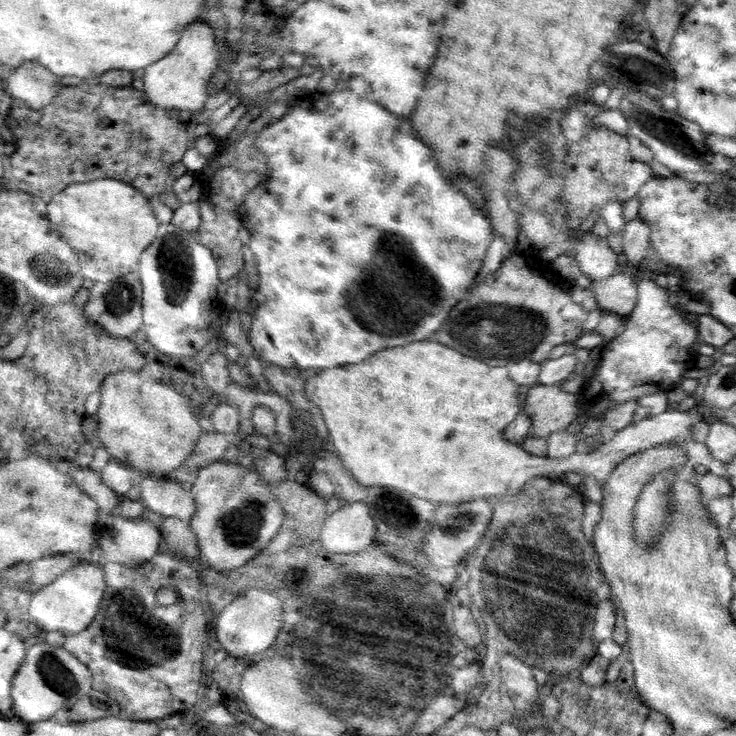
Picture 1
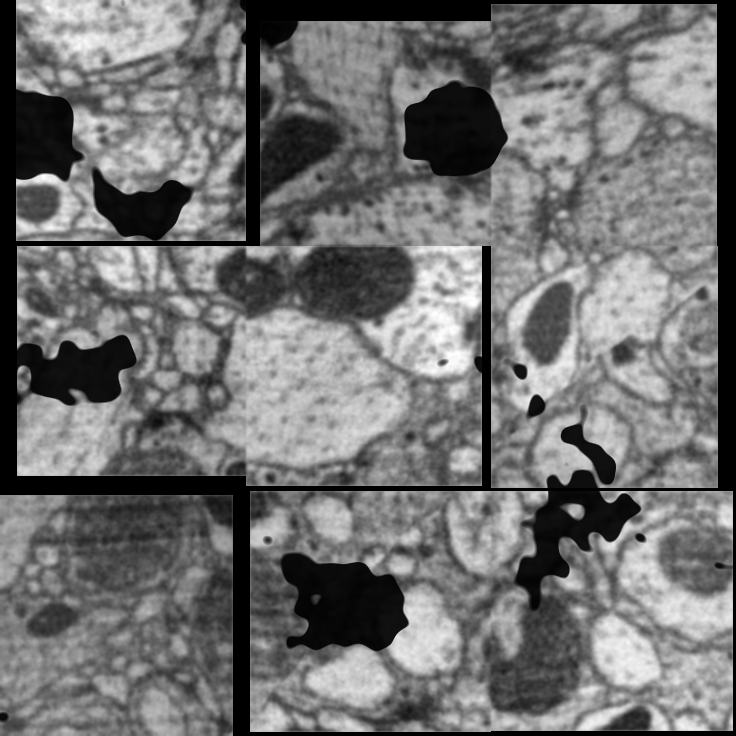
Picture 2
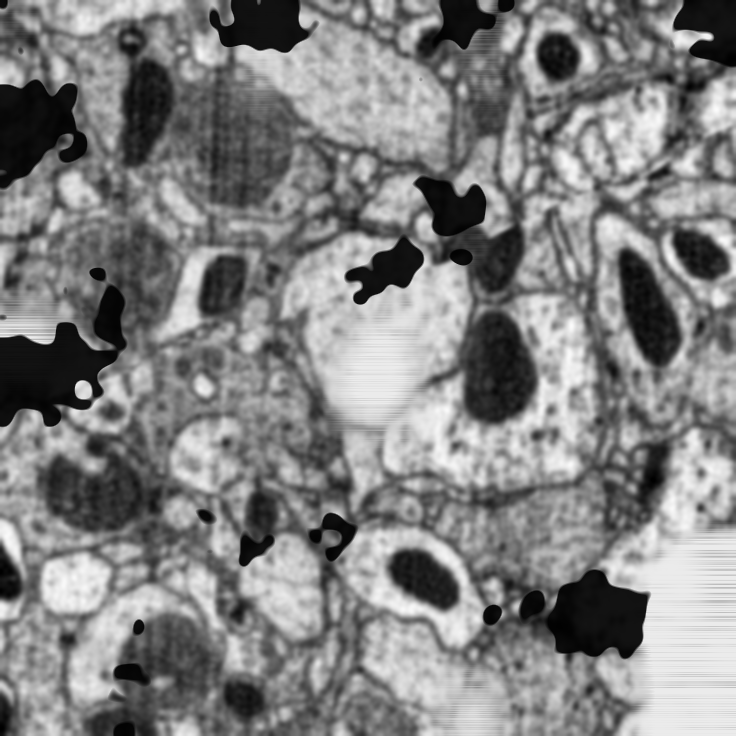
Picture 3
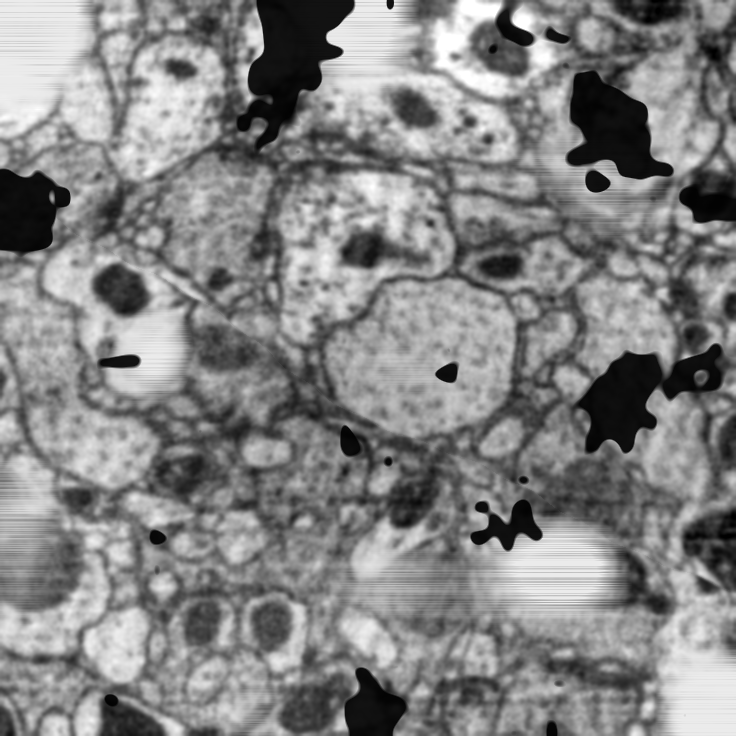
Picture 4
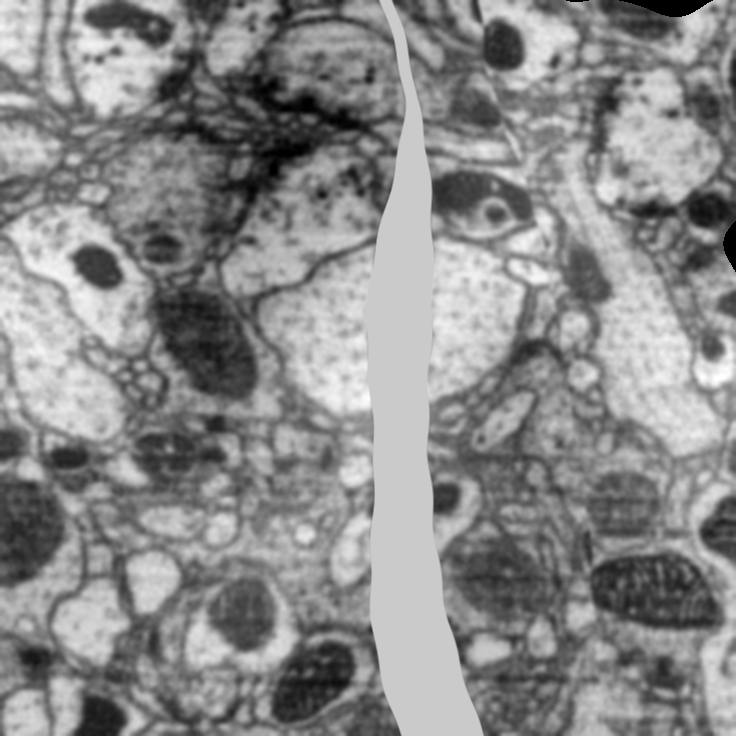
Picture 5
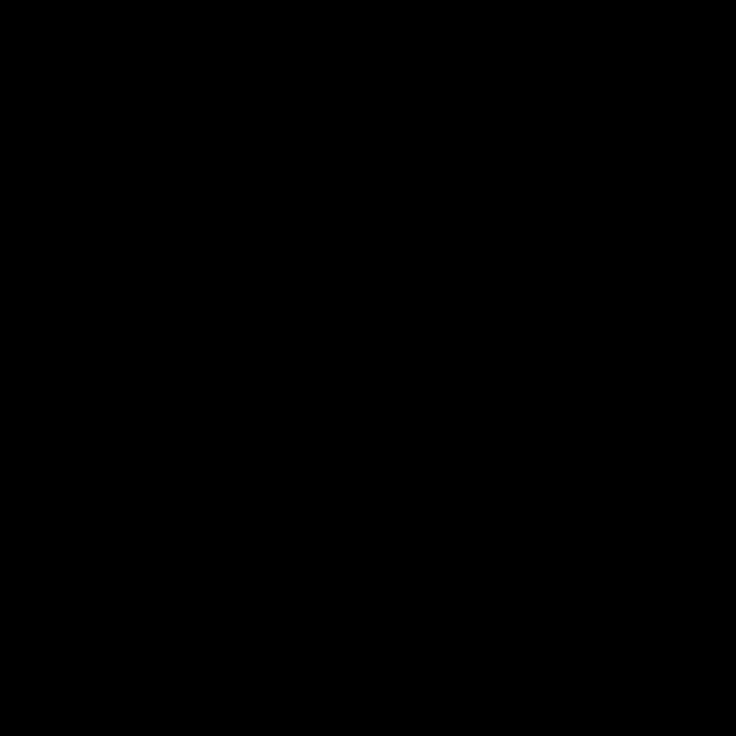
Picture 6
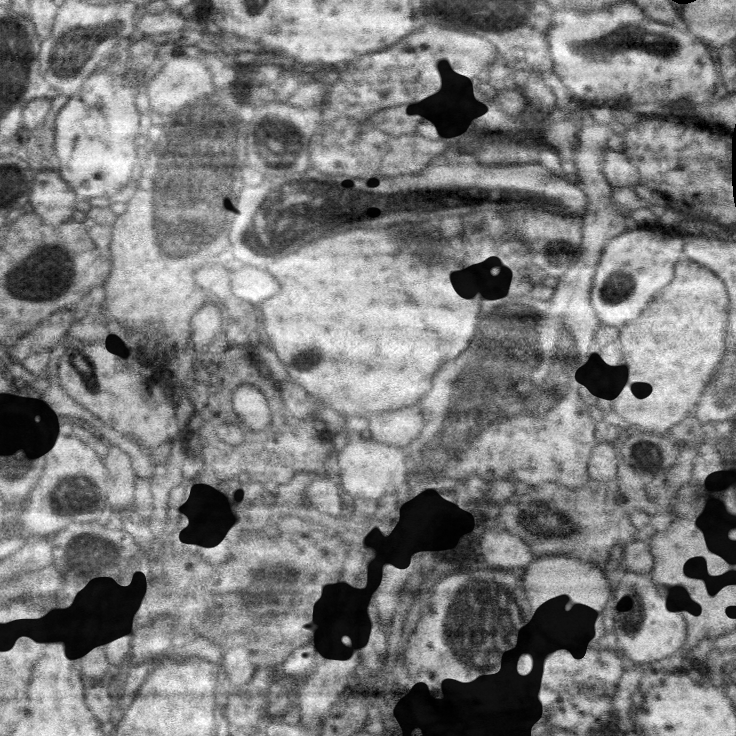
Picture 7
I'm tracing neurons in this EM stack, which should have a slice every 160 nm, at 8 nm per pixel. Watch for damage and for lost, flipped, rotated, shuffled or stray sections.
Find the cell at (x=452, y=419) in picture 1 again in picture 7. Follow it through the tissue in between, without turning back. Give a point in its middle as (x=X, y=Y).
(x=358, y=321)

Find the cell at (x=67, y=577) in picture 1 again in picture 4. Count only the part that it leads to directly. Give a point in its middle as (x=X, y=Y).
(x=116, y=648)

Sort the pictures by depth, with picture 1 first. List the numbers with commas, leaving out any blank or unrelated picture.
1, 2, 3, 4, 5, 7

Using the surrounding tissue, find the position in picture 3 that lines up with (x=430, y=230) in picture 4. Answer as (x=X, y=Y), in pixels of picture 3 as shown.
(x=531, y=323)

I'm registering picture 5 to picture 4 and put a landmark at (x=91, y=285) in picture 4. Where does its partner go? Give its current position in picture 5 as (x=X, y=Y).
(x=79, y=265)

